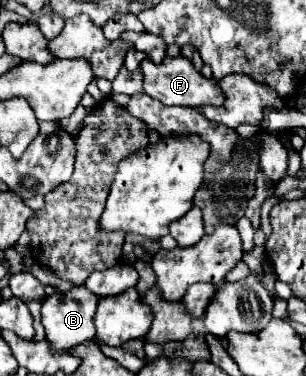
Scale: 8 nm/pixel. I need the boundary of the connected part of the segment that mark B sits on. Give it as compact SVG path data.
M74 286L72 290L58 294L54 292L52 296L48 296L42 304L42 324L46 328L46 340L50 342L50 346L60 352L60 350L68 350L72 346L78 346L82 342L88 342L94 338L94 312L98 306L100 296L94 296L94 292L90 292L86 286Z

